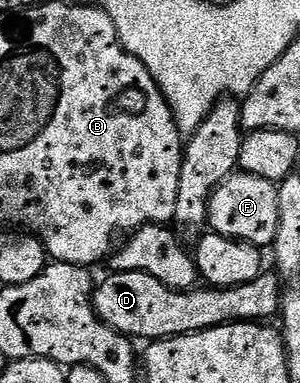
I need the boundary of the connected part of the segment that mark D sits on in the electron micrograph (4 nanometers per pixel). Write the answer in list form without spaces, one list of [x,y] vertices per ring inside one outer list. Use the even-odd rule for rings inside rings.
[[[115,272],[108,280],[98,281],[93,292],[95,313],[113,330],[123,336],[130,336],[136,341],[154,342],[167,340],[171,336],[188,336],[194,332],[204,332],[222,324],[236,322],[267,322],[270,316],[281,308],[281,280],[278,275],[261,274],[253,278],[253,282],[233,286],[232,288],[213,288],[210,286],[196,286],[188,291],[179,292],[170,288],[144,272]]]

